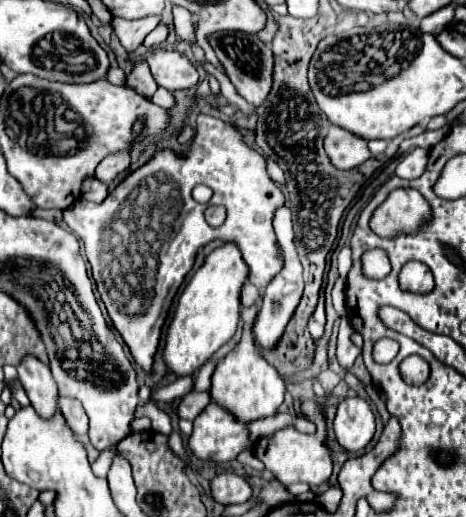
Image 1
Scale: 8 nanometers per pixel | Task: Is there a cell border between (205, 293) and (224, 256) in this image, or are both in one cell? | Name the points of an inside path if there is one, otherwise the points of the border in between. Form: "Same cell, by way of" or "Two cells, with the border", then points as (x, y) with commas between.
Same cell, by way of (217, 276)

